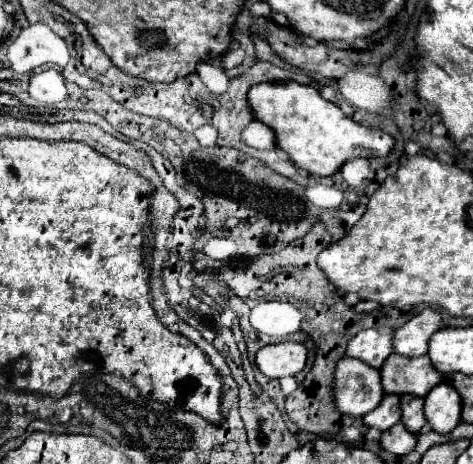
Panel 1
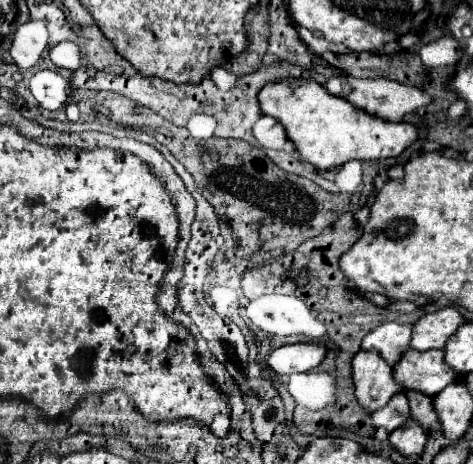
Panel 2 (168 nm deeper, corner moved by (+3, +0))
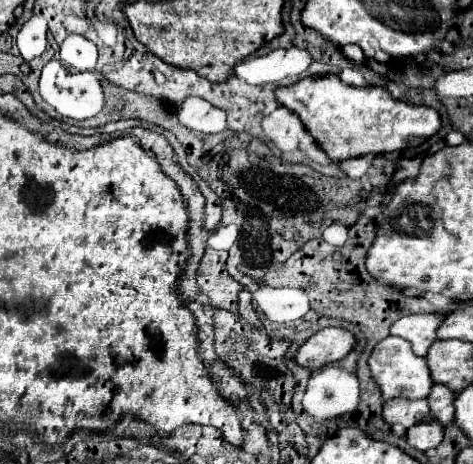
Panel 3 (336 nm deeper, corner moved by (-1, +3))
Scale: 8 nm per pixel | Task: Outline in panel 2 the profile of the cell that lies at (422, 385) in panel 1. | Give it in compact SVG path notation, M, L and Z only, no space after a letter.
M408 350L394 366L396 382L406 390L420 390L428 396L436 396L448 384L456 380L456 372L444 362L442 350Z

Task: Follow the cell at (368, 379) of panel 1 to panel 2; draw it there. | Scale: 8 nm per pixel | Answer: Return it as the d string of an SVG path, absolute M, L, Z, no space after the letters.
M360 350L354 356L352 378L354 396L368 412L382 408L396 392L404 392L404 388L392 378L392 366L386 364L376 350Z

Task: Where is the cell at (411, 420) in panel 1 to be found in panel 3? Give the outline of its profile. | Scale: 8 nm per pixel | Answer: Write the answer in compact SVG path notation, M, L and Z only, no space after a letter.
M434 385L432 393L428 397L432 417L438 419L442 425L452 423L452 417L454 417L454 411L456 411L456 409L452 409L452 399L454 397L456 397L456 393L452 393L446 385Z

